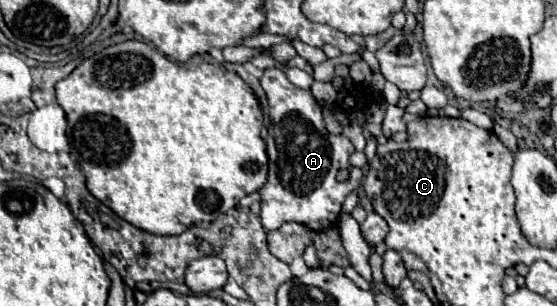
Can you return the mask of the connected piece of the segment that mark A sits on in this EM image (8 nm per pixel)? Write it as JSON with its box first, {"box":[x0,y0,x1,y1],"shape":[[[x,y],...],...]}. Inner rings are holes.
{"box":[260,68,362,230],"shape":[[[280,68],[264,70],[260,80],[268,104],[270,104],[270,126],[268,126],[268,180],[260,190],[260,220],[266,230],[276,230],[284,222],[298,222],[312,230],[324,230],[338,222],[342,202],[346,196],[360,188],[362,170],[350,166],[350,154],[354,152],[352,142],[346,136],[334,136],[324,126],[322,108],[310,90],[294,86]],[[340,168],[350,170],[346,182],[338,182],[336,174]]]}

